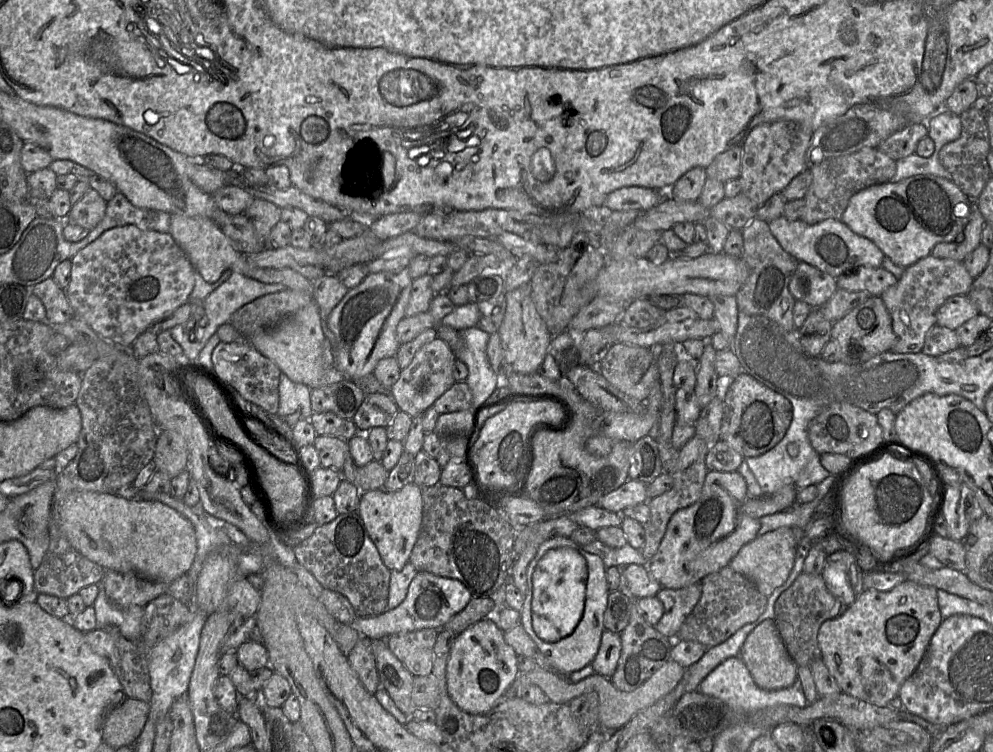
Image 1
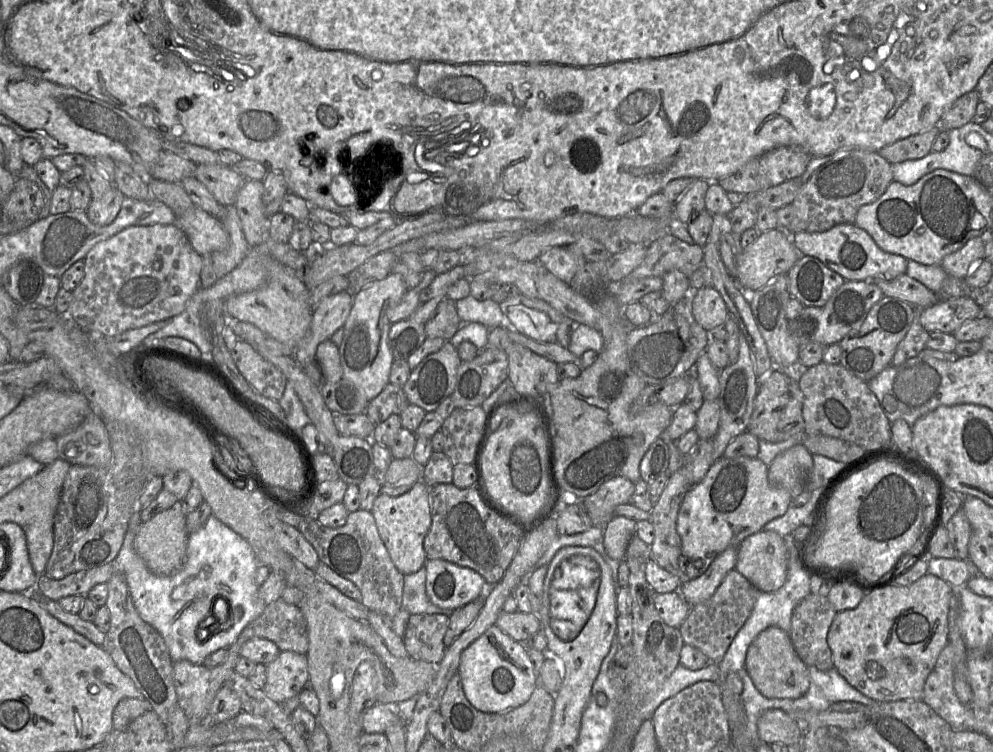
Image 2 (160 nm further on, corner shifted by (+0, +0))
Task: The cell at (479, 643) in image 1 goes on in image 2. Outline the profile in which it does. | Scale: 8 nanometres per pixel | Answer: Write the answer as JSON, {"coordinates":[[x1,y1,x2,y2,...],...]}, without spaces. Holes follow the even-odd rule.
{"coordinates":[[496,625,488,628,462,652,457,673,466,698,477,710,486,713,503,713,524,704,539,685,523,644]]}

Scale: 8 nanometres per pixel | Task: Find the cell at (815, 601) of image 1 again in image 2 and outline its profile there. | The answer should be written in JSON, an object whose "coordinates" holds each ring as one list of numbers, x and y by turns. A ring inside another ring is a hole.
{"coordinates":[[810,593,794,608,791,617,789,637,796,654,807,666,820,671,833,668,831,650,827,643,827,634,837,612,826,596]]}

